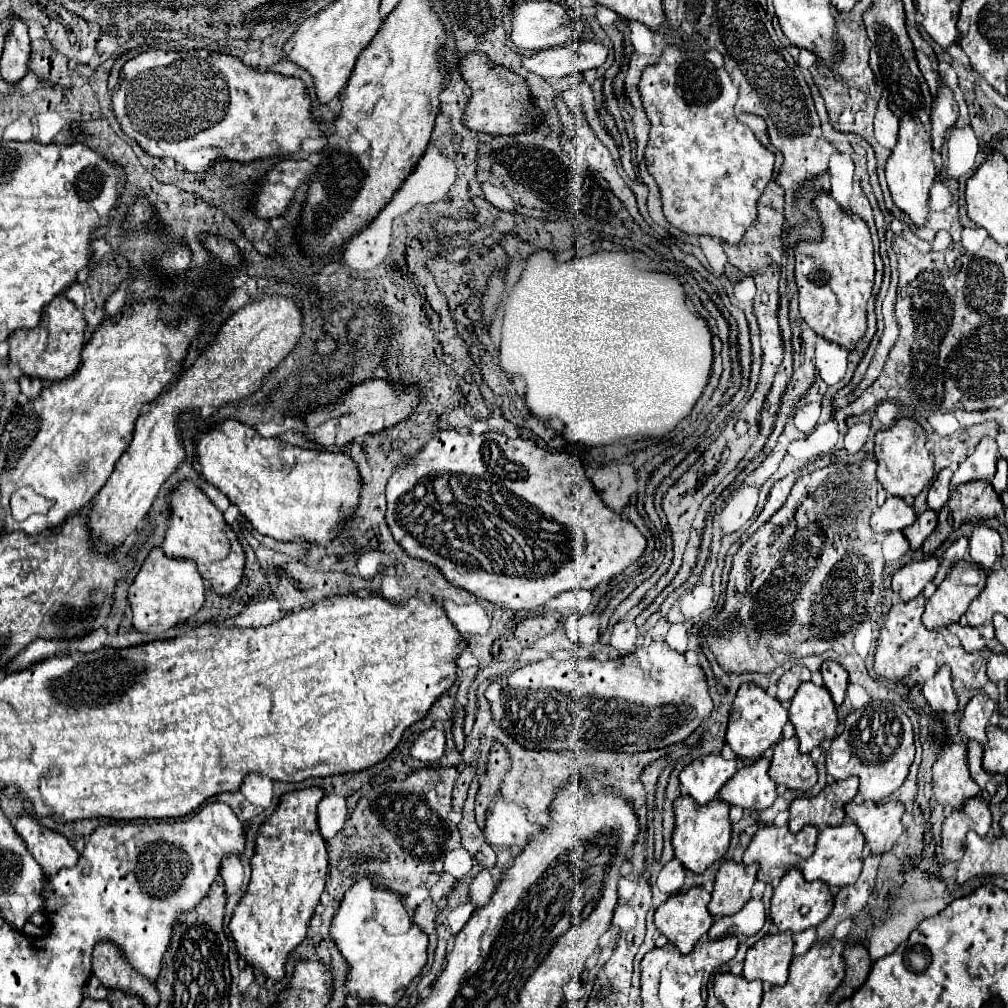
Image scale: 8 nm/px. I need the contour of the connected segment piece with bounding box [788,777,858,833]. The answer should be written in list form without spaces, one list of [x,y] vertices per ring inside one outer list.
[[[848,777],[844,781],[826,785],[820,795],[796,797],[790,803],[790,831],[798,833],[808,823],[818,829],[824,829],[828,825],[840,825],[844,821],[844,803],[848,801],[848,795],[854,797],[856,793],[858,781],[854,777]]]

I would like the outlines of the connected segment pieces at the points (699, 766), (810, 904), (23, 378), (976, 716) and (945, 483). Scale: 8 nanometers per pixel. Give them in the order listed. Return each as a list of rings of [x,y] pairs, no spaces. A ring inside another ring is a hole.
[[[704,755],[694,759],[680,771],[680,783],[686,787],[688,795],[698,803],[710,803],[720,787],[736,773],[736,761],[724,759],[722,755]]]
[[[790,867],[786,871],[786,875],[782,877],[780,885],[774,889],[774,895],[772,895],[772,901],[770,901],[770,917],[778,925],[780,931],[798,933],[798,931],[804,931],[808,927],[820,925],[830,915],[832,907],[834,907],[834,897],[832,897],[830,887],[826,883],[822,883],[822,881],[808,883],[802,877],[800,869]]]
[[[20,375],[20,389],[22,389],[22,393],[28,397],[28,399],[32,399],[34,395],[38,397],[40,395],[40,391],[42,391],[42,381],[40,379],[36,379],[36,377],[28,377],[28,375]]]
[[[982,693],[974,695],[968,701],[964,709],[964,717],[960,721],[960,731],[966,735],[966,739],[976,739],[982,745],[986,743],[986,725],[994,709],[996,709],[996,703],[988,695],[982,695]]]
[[[942,469],[936,479],[932,481],[932,487],[928,491],[928,507],[932,511],[940,511],[940,507],[946,505],[948,497],[950,497],[950,479],[952,479],[952,471],[950,469]]]

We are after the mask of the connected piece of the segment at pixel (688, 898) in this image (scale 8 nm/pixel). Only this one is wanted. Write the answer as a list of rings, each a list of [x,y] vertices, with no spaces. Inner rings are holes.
[[[692,887],[664,901],[656,913],[656,929],[674,943],[680,953],[690,953],[700,937],[704,937],[714,923],[708,913],[710,893],[704,887]]]

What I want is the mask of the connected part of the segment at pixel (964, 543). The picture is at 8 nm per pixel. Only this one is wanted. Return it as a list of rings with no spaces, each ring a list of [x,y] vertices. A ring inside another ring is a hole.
[[[958,537],[954,543],[950,543],[950,547],[944,551],[944,557],[942,557],[942,563],[934,575],[934,585],[942,583],[944,577],[950,573],[952,565],[956,565],[960,559],[966,559],[968,555],[968,539],[966,537]]]

